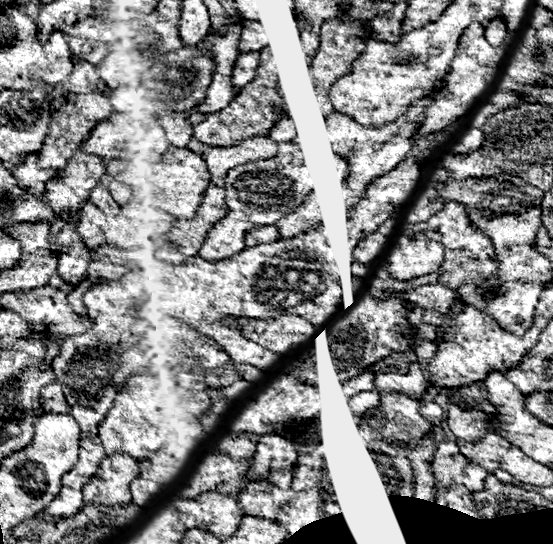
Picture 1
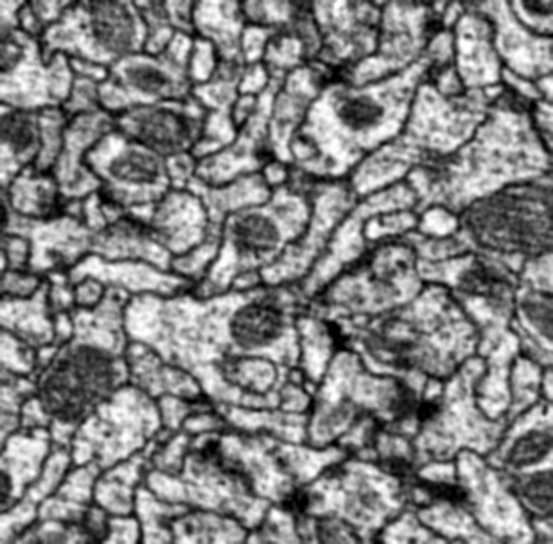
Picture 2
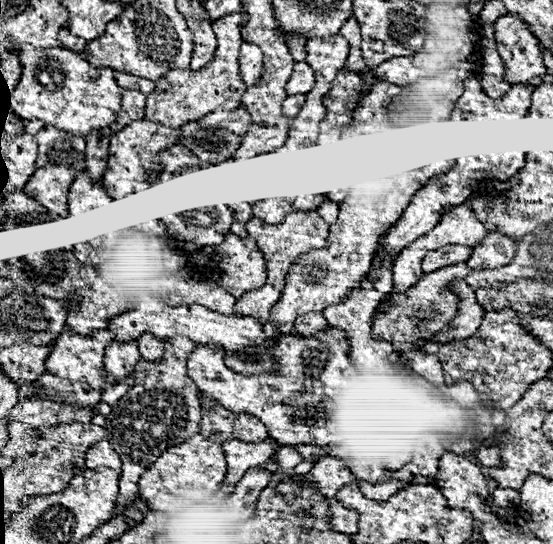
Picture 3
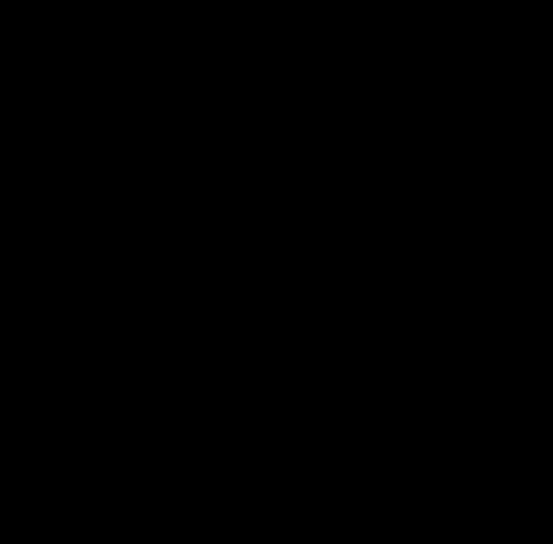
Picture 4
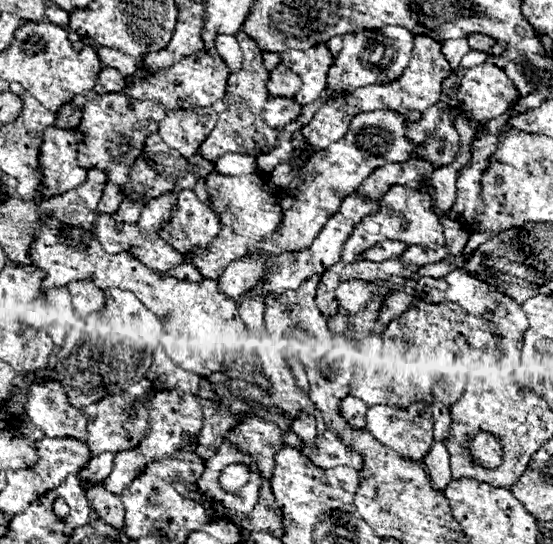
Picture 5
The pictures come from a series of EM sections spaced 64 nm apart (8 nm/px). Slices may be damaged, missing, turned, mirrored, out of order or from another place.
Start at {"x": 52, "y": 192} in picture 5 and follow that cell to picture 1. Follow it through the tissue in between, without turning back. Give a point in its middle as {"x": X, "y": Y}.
{"x": 31, "y": 177}

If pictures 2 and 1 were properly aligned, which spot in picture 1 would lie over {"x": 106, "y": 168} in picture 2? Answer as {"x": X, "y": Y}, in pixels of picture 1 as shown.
{"x": 116, "y": 151}

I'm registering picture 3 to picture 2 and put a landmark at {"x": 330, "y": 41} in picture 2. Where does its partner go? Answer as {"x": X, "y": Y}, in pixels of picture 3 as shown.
{"x": 373, "y": 39}

